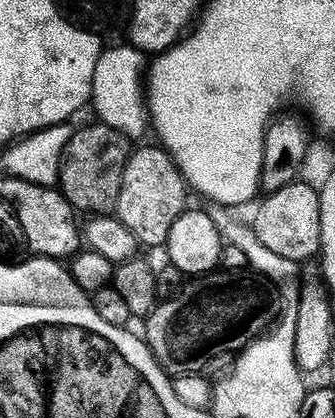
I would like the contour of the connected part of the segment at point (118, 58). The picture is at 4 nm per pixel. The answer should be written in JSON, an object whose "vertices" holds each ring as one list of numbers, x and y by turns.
{"vertices":[[107,46,96,61,96,73,92,73,92,89,89,106,94,107,93,118,99,123,116,129,129,141,138,141,148,131,148,112,144,94,144,55,135,47]]}

